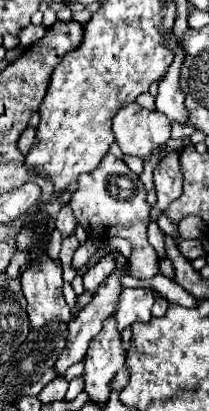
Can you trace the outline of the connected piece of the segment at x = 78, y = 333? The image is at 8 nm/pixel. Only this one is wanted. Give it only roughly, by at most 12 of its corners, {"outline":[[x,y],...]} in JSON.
{"outline":[[128,261],[70,321],[66,349],[54,365],[64,377],[82,361],[102,321],[116,313]]}

